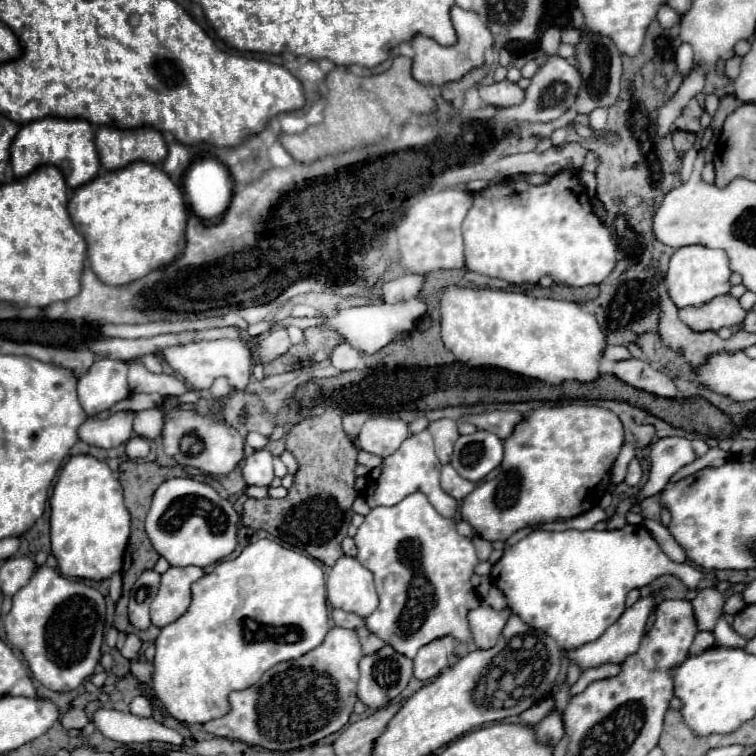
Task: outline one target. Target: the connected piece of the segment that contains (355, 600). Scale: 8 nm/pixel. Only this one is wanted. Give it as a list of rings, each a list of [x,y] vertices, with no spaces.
[[[352,556],[338,558],[326,578],[326,588],[332,608],[354,612],[366,618],[378,606],[372,572],[362,568],[362,564],[358,564],[358,560]]]

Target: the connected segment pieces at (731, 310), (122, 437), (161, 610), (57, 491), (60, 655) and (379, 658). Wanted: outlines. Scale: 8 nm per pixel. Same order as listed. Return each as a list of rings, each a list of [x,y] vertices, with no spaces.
[[[732,294],[716,296],[714,300],[698,306],[698,308],[682,308],[680,320],[688,324],[696,332],[704,330],[718,330],[722,326],[738,326],[744,320],[746,312],[742,310],[738,298]]]
[[[114,412],[106,418],[88,418],[78,428],[78,436],[86,444],[98,448],[116,448],[132,438],[132,418],[132,412]]]
[[[198,566],[186,568],[168,568],[162,574],[160,590],[150,604],[152,624],[162,628],[176,618],[180,618],[190,606],[190,586],[204,576],[204,570]]]
[[[90,454],[72,456],[62,468],[50,498],[50,540],[60,572],[88,580],[102,580],[120,572],[128,536],[130,514],[124,506],[118,478]]]
[[[40,566],[36,574],[30,578],[30,582],[12,596],[12,610],[4,616],[2,622],[8,642],[22,652],[22,656],[30,664],[32,676],[50,690],[68,692],[78,688],[88,676],[94,674],[94,668],[102,656],[100,646],[106,624],[106,602],[96,588],[84,582],[68,580],[62,574],[58,574],[54,568]]]
[[[388,644],[360,660],[358,698],[372,710],[394,700],[412,678],[412,660]]]

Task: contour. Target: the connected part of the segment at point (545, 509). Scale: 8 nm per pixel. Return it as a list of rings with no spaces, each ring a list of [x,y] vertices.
[[[545,404],[540,408],[532,408],[524,414],[524,418],[516,424],[512,434],[504,440],[504,460],[500,464],[500,472],[496,478],[480,484],[462,500],[460,514],[462,520],[470,522],[478,536],[494,542],[508,540],[514,532],[534,526],[546,524],[554,520],[570,520],[598,506],[606,488],[610,486],[610,472],[624,444],[624,428],[620,418],[600,406],[576,406],[576,404]]]

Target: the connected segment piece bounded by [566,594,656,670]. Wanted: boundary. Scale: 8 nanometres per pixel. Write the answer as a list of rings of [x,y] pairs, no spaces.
[[[648,594],[648,596],[642,596],[638,598],[630,608],[626,608],[622,612],[622,616],[594,642],[590,644],[584,644],[576,650],[568,650],[568,660],[570,662],[578,662],[582,666],[582,670],[586,668],[594,668],[594,666],[600,666],[600,664],[606,664],[606,662],[616,662],[620,664],[626,656],[634,654],[640,646],[640,640],[644,636],[644,628],[646,628],[646,622],[648,622],[648,616],[652,614],[652,610],[656,608],[656,594]]]

